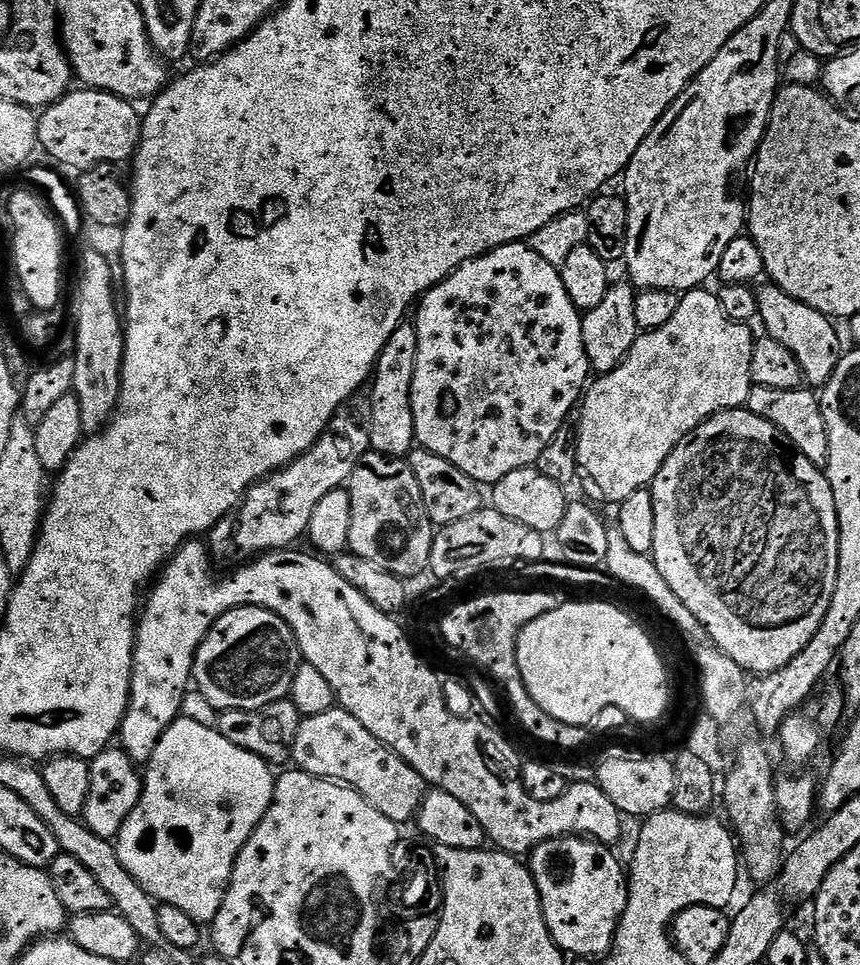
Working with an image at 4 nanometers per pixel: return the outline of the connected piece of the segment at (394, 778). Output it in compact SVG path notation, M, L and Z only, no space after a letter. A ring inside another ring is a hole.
M339 706L326 710L326 714L314 714L301 719L300 729L294 738L291 763L299 771L311 776L322 776L325 780L348 785L358 794L362 794L362 798L366 798L366 802L370 802L374 810L386 814L386 818L390 818L398 826L404 826L411 816L413 819L419 813L420 804L426 795L422 774L418 774L418 770L410 767L401 756L391 752L381 740L374 738L374 734L370 734L370 730L366 730L366 726L362 726L362 722L354 718L354 714Z

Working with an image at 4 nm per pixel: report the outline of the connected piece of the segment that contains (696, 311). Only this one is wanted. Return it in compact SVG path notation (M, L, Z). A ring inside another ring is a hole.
M701 286L692 289L691 292L683 293L680 297L678 311L674 313L674 318L670 318L670 322L666 322L666 326L658 326L649 332L641 331L634 342L634 346L630 346L630 354L626 354L624 361L614 370L597 375L582 397L582 403L578 408L580 424L578 423L576 453L580 459L583 475L585 477L588 475L596 483L597 490L606 499L613 500L613 505L619 506L623 500L630 498L630 494L634 494L639 488L648 488L652 479L658 474L658 470L662 470L666 458L670 458L674 446L678 446L678 442L682 442L682 438L686 438L695 428L702 426L702 422L706 422L719 412L725 412L731 408L742 408L747 405L750 390L754 387L750 374L750 358L754 354L754 346L756 345L756 340L751 332L753 329L749 325L739 324L730 318L726 318L726 314L722 311L719 295L715 291L707 292L708 290L707 287Z

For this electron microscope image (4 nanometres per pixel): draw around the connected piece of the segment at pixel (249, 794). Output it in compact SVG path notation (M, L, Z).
M181 718L169 726L166 734L162 734L154 754L148 760L143 778L144 789L140 795L138 806L134 806L130 818L126 818L120 835L114 841L118 858L122 862L122 866L126 866L126 870L130 870L134 882L138 882L138 886L142 886L142 890L146 890L146 894L150 894L153 900L160 904L178 906L178 910L190 914L190 918L194 918L202 926L211 925L212 919L218 914L218 910L228 893L228 883L232 877L238 854L242 850L242 846L246 846L250 834L254 834L258 822L262 822L262 818L272 801L273 769L260 756L250 754L242 746L234 746L234 742L226 742L226 738L222 738L222 734L215 728L202 726L199 722Z

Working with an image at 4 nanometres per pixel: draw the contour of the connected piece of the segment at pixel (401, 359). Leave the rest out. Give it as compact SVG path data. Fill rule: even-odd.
M405 322L390 334L390 342L376 359L376 371L370 380L372 409L370 409L370 448L384 456L407 457L417 447L414 410L412 409L412 383L418 354L418 334L415 323Z

